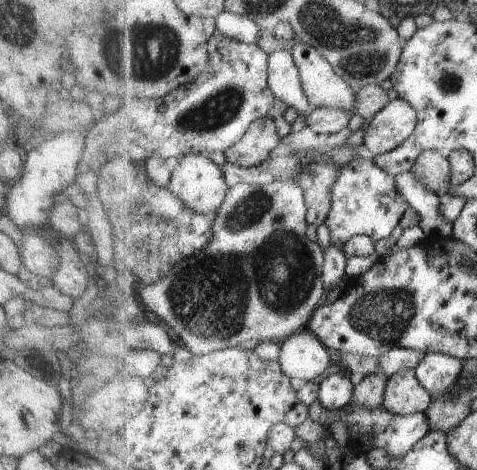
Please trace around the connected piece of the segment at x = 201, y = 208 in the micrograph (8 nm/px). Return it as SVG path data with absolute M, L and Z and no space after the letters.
M208 154L187 155L180 157L176 167L172 170L172 177L168 189L183 200L195 212L213 215L223 204L230 186L219 166Z

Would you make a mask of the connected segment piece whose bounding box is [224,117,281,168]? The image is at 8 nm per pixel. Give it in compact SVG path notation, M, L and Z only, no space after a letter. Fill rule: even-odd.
M260 118L251 124L245 136L224 153L226 162L240 167L263 164L279 146L281 137L272 118Z

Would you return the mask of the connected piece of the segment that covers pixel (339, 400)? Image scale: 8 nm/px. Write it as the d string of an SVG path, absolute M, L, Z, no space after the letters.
M335 373L320 382L318 399L329 409L337 410L352 404L353 382L341 373Z

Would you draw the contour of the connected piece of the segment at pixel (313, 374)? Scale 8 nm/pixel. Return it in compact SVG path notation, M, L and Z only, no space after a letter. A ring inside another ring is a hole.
M305 328L281 343L278 361L287 376L301 378L308 383L321 376L334 357L317 335Z

